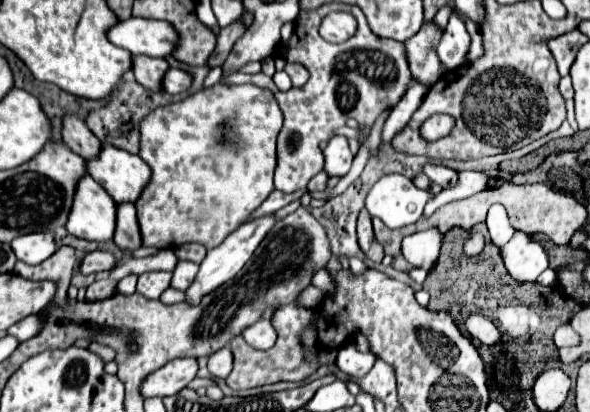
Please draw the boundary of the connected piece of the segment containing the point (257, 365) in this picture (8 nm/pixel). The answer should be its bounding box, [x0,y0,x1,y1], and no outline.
[226,305,320,391]

